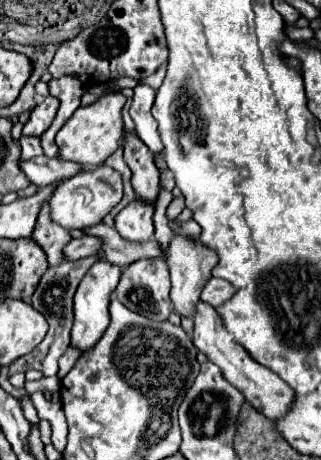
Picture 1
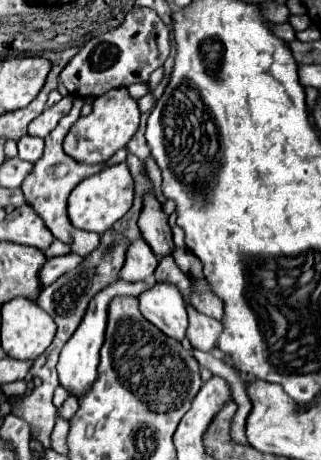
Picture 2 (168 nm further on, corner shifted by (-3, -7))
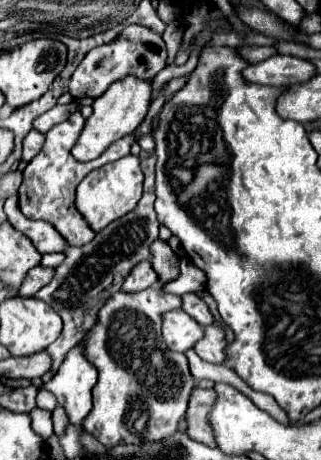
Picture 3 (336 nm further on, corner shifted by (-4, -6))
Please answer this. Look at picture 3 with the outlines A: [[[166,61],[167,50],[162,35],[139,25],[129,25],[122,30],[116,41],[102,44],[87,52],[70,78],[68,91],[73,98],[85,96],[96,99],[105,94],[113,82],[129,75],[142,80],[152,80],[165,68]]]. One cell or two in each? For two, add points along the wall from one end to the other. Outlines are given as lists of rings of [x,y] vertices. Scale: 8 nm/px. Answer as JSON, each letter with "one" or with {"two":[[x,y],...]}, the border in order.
{"A":"one"}

